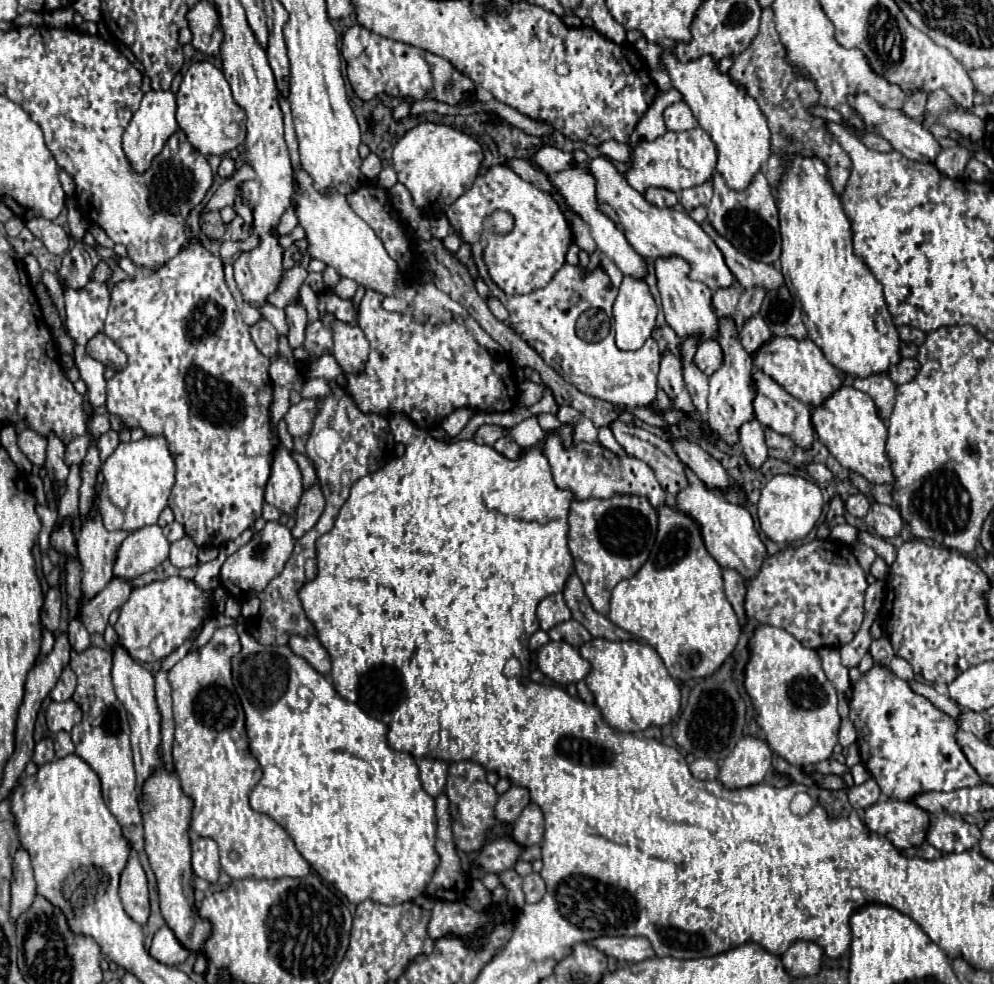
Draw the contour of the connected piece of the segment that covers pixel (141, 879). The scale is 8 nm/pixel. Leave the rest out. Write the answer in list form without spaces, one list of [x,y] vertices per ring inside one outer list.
[[[134,850],[130,852],[130,860],[120,876],[120,898],[128,916],[144,926],[150,914],[148,886],[146,886],[146,874]]]

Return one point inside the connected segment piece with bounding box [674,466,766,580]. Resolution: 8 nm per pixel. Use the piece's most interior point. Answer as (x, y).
(728, 530)

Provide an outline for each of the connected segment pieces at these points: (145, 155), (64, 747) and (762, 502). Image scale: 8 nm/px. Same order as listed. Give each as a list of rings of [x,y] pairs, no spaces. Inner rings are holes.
[[[158,90],[158,92],[148,92],[144,94],[142,102],[140,102],[140,108],[134,112],[126,132],[124,132],[124,154],[130,162],[130,168],[132,172],[136,174],[144,174],[150,166],[152,166],[152,160],[156,158],[156,154],[162,152],[162,148],[166,146],[168,138],[178,130],[178,122],[176,121],[176,98],[170,90]]]
[[[58,732],[54,736],[54,748],[56,748],[56,756],[58,758],[64,758],[68,754],[74,754],[74,744],[70,740],[70,734],[68,732]]]
[[[780,474],[774,476],[762,490],[762,496],[758,500],[758,522],[760,530],[776,544],[790,544],[806,538],[810,530],[818,524],[818,518],[822,514],[822,492],[820,488],[802,478],[802,476],[790,476],[790,474]]]

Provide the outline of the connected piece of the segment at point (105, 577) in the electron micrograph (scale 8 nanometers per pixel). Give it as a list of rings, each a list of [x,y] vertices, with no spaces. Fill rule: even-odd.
[[[96,512],[96,520],[88,520],[84,528],[80,528],[78,558],[82,564],[82,594],[84,602],[92,600],[106,584],[114,578],[112,560],[128,532],[110,532],[102,524],[100,512]]]

